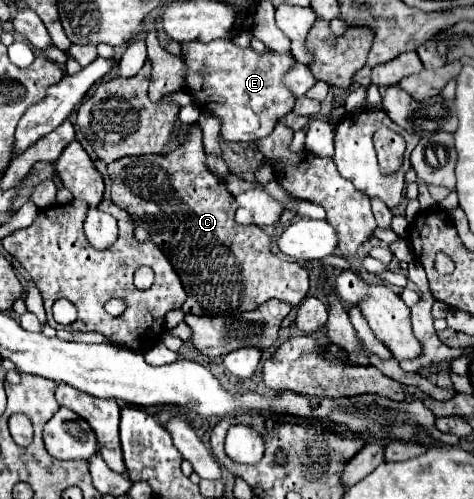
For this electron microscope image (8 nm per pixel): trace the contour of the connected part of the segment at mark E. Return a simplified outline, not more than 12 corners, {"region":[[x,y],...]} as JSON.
{"region":[[229,39],[183,47],[185,89],[253,143],[293,109],[289,55]]}

